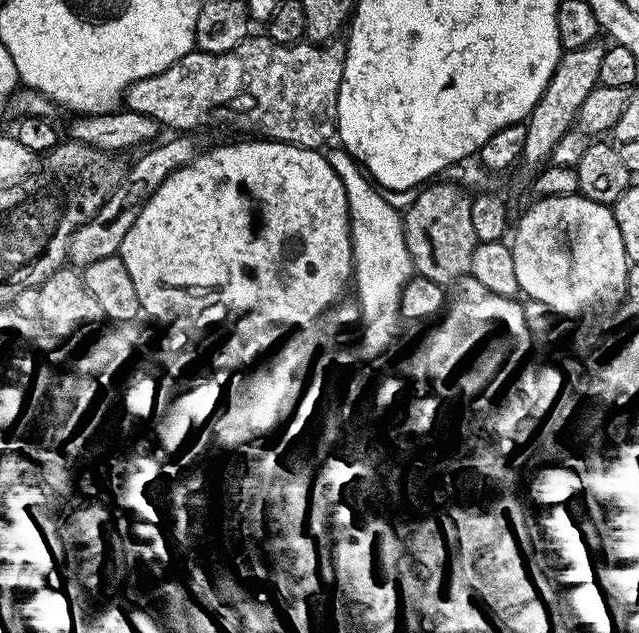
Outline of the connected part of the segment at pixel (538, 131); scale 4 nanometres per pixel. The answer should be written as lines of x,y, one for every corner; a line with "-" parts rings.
595,42
582,46
580,50
570,50
561,55
542,98
538,98
534,110
526,121
528,129
522,157
523,167
532,168
531,170
539,169
551,157
554,146
558,146
558,138
573,131
578,110
582,102
586,102
586,94
590,94
590,90
594,90
600,84
598,70
602,67
604,49
603,43

